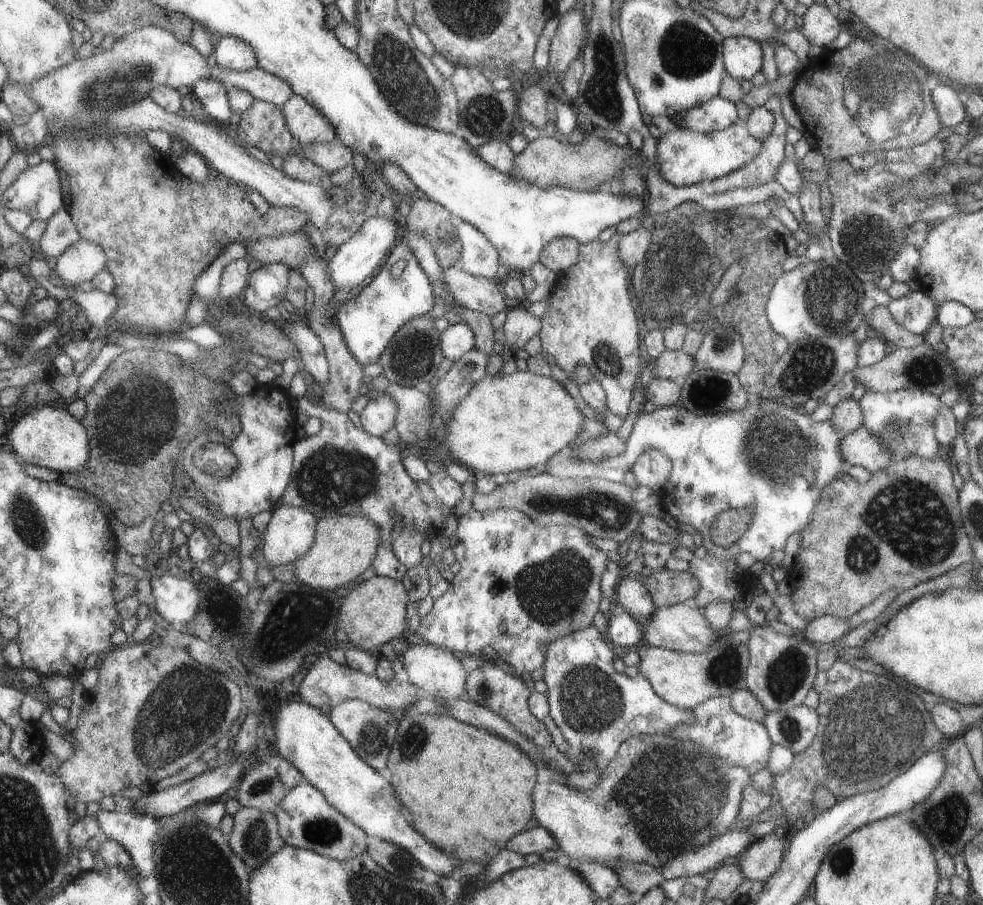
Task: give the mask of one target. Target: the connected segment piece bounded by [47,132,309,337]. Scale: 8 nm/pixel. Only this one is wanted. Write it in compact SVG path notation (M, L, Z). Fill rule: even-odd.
M108 132L104 135L90 136L89 138L80 138L75 135L57 135L50 136L47 140L47 144L51 146L51 150L55 152L55 166L58 174L60 175L60 181L62 184L62 194L64 195L65 208L69 214L73 217L81 236L89 242L95 242L101 245L105 252L108 254L108 266L107 270L113 274L115 278L115 292L117 300L119 300L119 308L115 310L113 318L125 324L125 326L131 326L137 328L140 333L144 335L163 336L173 333L178 333L187 327L187 312L189 306L192 304L193 298L193 286L199 276L215 262L215 259L223 252L223 249L234 241L248 241L259 242L263 238L279 238L279 236L287 236L287 234L295 234L302 230L302 227L308 223L309 216L297 210L293 207L278 207L272 206L268 209L264 215L259 214L253 204L249 201L247 196L247 188L236 181L232 181L225 176L216 174L209 182L193 182L191 178L183 176L183 173L177 168L174 160L165 152L158 152L147 142L147 138L144 134L116 134L116 132Z

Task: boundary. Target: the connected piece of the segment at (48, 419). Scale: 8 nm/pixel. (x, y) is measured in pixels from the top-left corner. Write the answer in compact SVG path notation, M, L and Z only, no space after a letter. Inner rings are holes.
M63 403L45 405L17 417L15 422L11 423L6 438L22 463L51 468L61 475L81 472L92 452L88 429L82 421L76 420L67 412Z

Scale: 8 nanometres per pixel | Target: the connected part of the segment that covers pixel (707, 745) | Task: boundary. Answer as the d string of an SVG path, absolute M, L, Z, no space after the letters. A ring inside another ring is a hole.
M708 697L707 700L700 702L691 709L691 714L693 714L691 724L679 724L673 730L661 732L661 734L677 738L677 740L695 742L701 748L705 748L711 756L717 756L717 758L721 758L721 760L725 760L729 764L745 768L747 774L751 776L757 770L765 768L767 754L769 754L772 746L771 740L769 740L769 735L762 722L735 714L729 704L729 697Z

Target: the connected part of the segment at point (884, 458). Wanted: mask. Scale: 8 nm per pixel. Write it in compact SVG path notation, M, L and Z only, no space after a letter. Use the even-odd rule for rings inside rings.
M861 425L841 437L839 454L842 473L853 465L861 466L872 473L887 466L893 459L893 454L887 452L877 437L871 436L871 432Z

